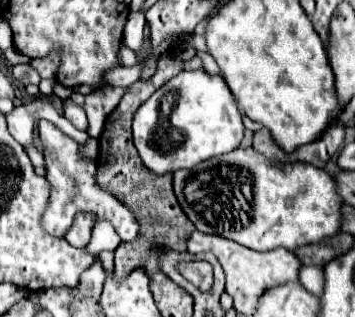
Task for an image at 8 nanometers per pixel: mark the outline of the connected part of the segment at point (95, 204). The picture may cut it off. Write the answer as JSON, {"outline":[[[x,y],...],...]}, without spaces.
{"outline":[[[44,119],[39,121],[39,137],[43,143],[43,155],[47,161],[47,181],[51,183],[51,199],[43,217],[43,227],[49,233],[63,237],[71,229],[77,213],[91,213],[95,215],[97,221],[111,221],[121,241],[133,241],[139,233],[139,223],[135,215],[123,203],[115,201],[111,193],[95,185],[97,167],[95,163],[87,163],[81,159],[79,143],[67,137],[65,133],[61,133],[53,123]]]}

